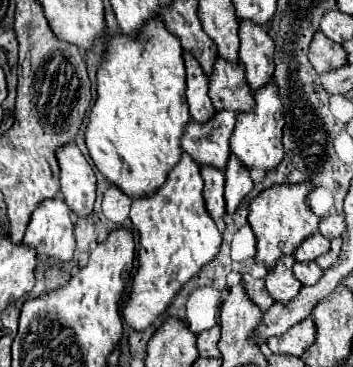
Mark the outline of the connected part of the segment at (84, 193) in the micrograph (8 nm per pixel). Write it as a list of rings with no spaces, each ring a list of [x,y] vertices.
[[[68,144],[58,150],[58,164],[62,200],[78,218],[86,218],[94,212],[96,202],[96,176],[90,164],[76,144]]]

